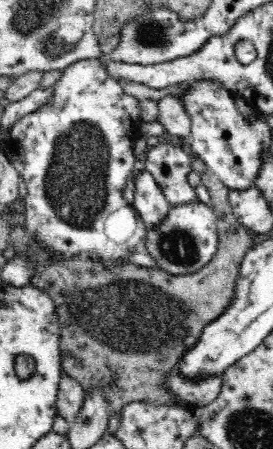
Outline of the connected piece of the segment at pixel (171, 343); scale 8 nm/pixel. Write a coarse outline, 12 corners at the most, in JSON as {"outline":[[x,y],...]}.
{"outline":[[185,148],[220,225],[192,274],[78,255],[31,284],[61,366],[109,417],[194,407],[167,376],[235,297],[256,246],[229,188]]}

